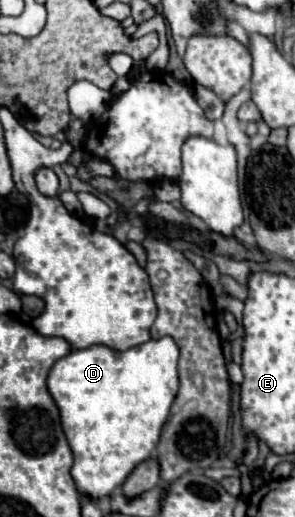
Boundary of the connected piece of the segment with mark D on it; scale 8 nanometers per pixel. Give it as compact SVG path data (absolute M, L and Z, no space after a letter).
M171 337L151 339L143 345L131 347L127 351L115 351L105 345L93 345L89 349L71 351L59 359L47 377L47 389L59 407L61 427L73 451L73 481L83 495L99 499L111 495L119 487L133 467L149 459L159 443L161 427L169 417L171 403L179 389L179 349Z

